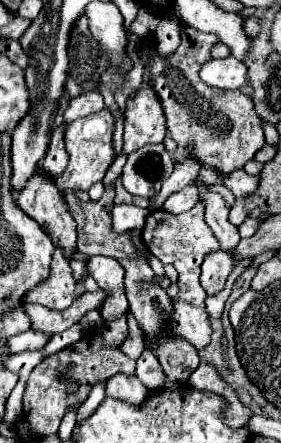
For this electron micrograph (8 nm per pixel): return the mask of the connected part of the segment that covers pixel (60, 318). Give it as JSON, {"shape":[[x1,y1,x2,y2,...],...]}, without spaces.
{"shape":[[106,291,84,293,82,297,74,299,74,303,64,311,44,309,42,305,24,305,24,309,32,317,34,329,40,329,46,333,60,333,60,331,66,331,68,327,76,325,90,309,96,309,98,303,106,301,106,297,108,297]]}

